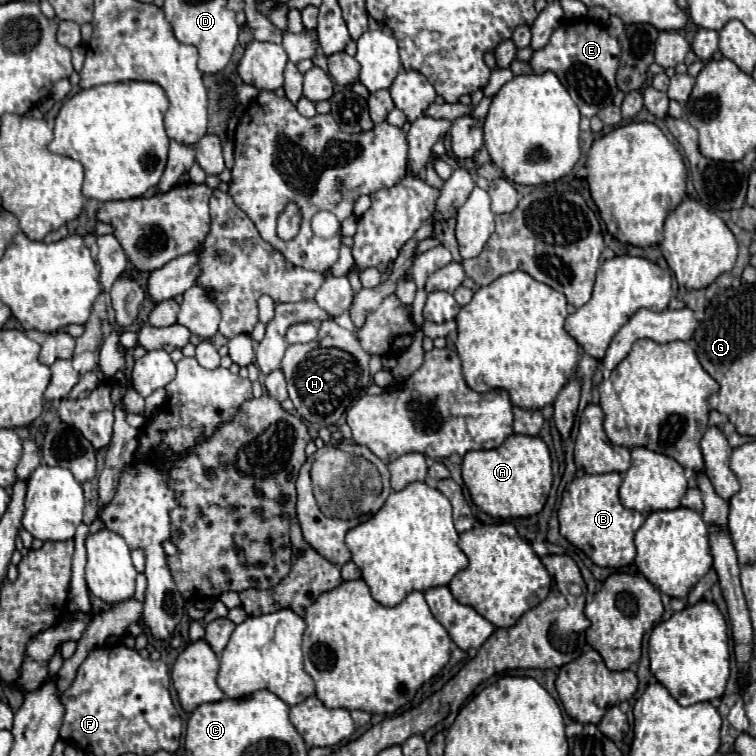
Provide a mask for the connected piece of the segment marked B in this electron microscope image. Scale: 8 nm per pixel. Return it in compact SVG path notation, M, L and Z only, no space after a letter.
M620 473L578 475L570 485L566 485L558 509L560 535L584 551L596 565L610 569L622 569L634 561L634 533L644 523L644 517L638 511L622 507L618 499L620 481Z

